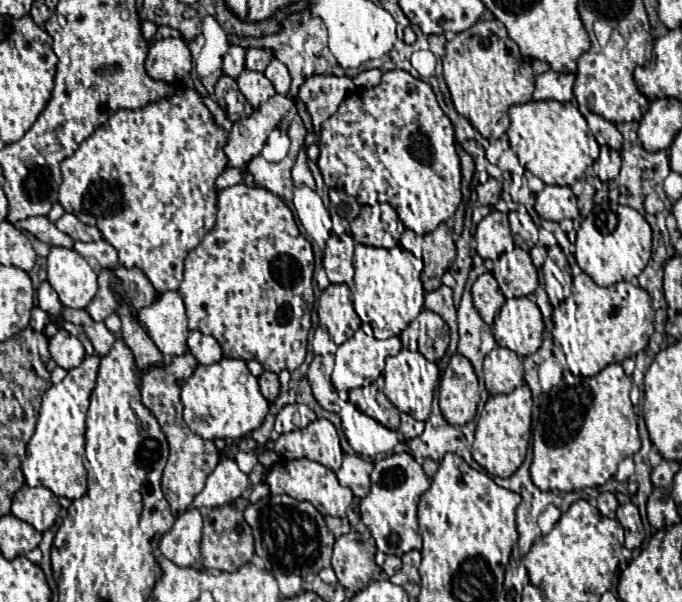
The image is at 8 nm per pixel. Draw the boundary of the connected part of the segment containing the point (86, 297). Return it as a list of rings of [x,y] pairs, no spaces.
[[[51,248],[47,280],[67,308],[85,308],[97,294],[97,274],[81,254],[69,248]]]

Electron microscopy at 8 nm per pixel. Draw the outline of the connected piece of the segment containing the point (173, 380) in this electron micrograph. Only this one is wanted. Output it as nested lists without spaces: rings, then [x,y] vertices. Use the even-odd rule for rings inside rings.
[[[187,352],[181,356],[173,356],[169,364],[157,364],[151,366],[147,372],[139,376],[139,392],[141,392],[141,402],[151,410],[151,414],[157,418],[167,444],[169,444],[169,460],[163,472],[161,488],[163,494],[171,506],[173,514],[185,512],[193,498],[201,492],[201,486],[205,484],[205,478],[215,470],[219,462],[219,450],[211,440],[205,440],[191,432],[183,420],[183,404],[181,404],[181,386],[183,382],[197,370],[199,362],[197,358]]]

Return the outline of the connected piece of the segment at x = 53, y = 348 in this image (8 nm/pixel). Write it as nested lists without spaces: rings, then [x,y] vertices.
[[[59,328],[57,334],[49,340],[49,352],[51,352],[51,358],[57,362],[57,366],[61,366],[65,370],[79,366],[85,358],[85,350],[83,350],[83,344],[79,342],[79,338],[71,336],[63,328]]]

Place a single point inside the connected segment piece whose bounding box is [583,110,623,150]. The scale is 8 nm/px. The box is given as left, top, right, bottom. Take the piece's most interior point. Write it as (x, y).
(606, 133)

